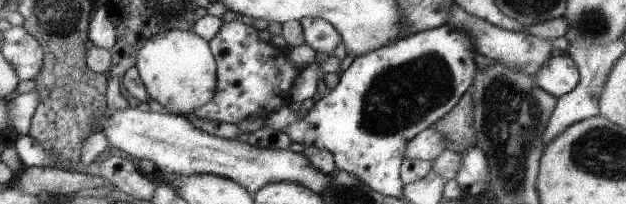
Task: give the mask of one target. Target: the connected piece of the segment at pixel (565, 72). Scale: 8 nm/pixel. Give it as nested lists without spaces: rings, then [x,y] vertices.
[[[563,53],[561,56],[553,56],[549,61],[545,61],[534,77],[542,90],[559,98],[577,87],[580,71],[573,58]]]

